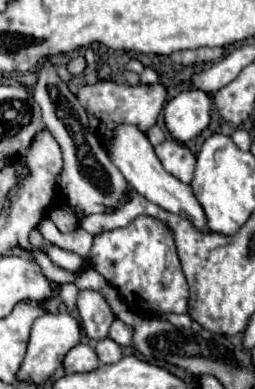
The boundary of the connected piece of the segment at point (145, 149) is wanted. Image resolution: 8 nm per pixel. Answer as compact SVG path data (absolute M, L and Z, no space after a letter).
M119 125L115 129L113 141L107 145L107 153L109 153L109 159L113 161L113 165L123 173L123 177L127 179L131 189L135 189L139 195L143 195L147 201L159 205L161 209L189 219L201 233L207 233L207 235L211 233L211 229L207 227L207 217L203 213L203 207L197 203L191 187L181 183L177 177L173 177L171 173L167 173L163 169L161 161L155 155L153 145L149 143L149 139L137 127Z

